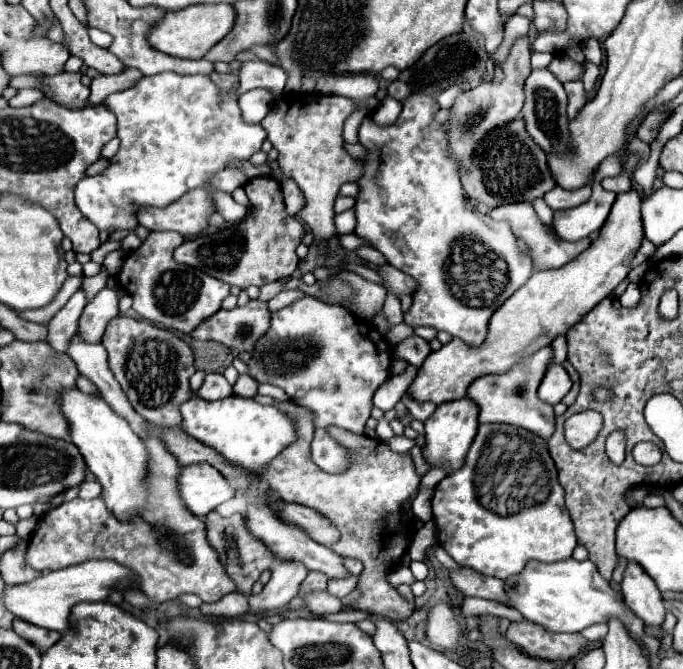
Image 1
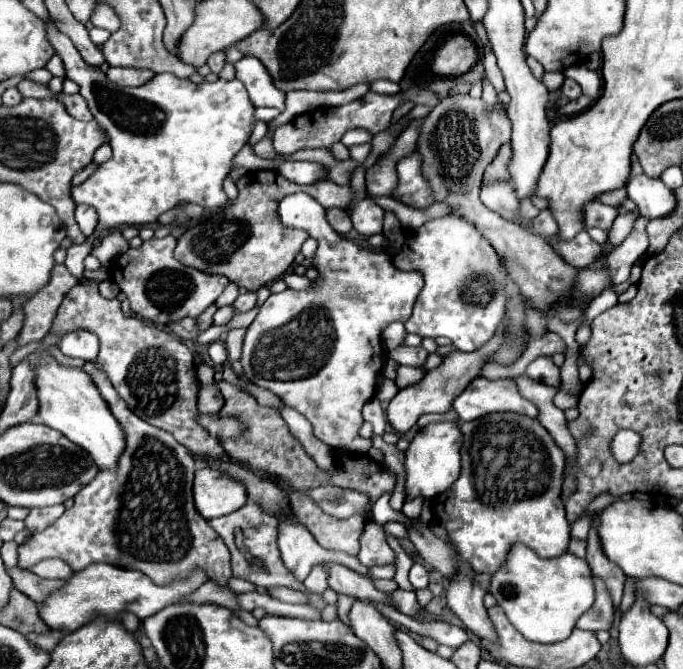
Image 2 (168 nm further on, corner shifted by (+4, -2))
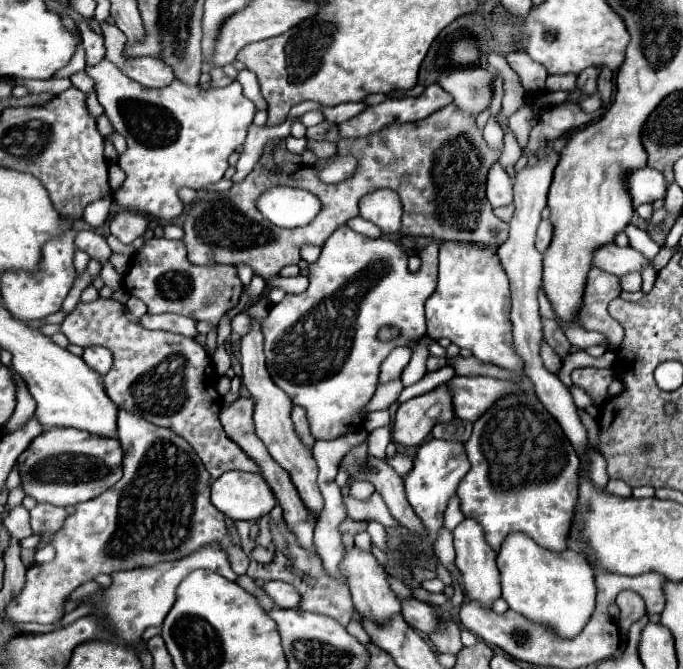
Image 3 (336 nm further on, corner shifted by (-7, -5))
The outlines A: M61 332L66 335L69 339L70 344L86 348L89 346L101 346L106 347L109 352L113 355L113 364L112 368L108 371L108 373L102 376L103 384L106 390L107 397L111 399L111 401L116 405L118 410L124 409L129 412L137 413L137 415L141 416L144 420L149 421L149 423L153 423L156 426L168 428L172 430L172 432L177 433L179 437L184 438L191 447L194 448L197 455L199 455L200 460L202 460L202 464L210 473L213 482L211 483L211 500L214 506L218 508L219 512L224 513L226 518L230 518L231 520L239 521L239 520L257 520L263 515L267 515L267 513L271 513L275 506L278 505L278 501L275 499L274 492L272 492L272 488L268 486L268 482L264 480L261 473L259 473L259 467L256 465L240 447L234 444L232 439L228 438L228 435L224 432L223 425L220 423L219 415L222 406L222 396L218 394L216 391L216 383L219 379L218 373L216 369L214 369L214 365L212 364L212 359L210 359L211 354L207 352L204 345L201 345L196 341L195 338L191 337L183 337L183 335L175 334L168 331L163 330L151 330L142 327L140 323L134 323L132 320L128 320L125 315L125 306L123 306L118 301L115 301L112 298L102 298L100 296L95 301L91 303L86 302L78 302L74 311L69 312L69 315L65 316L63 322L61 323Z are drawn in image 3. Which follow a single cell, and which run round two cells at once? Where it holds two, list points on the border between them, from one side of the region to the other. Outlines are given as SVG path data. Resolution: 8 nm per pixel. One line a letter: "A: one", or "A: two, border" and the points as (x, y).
A: two, border (258, 472), (236, 469), (227, 470), (213, 480)

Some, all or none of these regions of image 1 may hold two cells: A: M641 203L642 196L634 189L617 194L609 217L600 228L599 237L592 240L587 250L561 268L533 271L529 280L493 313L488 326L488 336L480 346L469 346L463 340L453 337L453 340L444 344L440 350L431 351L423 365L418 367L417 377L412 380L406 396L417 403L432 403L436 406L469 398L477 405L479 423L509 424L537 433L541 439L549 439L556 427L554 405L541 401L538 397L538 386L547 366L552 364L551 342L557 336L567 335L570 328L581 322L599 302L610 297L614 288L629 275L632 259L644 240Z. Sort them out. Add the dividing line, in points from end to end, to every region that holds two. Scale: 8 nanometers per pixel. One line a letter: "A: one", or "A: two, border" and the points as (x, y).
A: two, border (549, 346), (541, 347), (515, 363), (507, 371), (480, 375), (466, 389), (466, 397)

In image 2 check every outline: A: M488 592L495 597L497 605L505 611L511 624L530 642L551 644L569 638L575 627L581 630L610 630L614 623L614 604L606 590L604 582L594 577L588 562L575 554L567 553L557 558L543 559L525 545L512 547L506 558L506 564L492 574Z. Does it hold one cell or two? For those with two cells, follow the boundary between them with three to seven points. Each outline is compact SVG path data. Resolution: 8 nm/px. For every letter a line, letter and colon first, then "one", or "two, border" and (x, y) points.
A: two, border (594, 577), (594, 601), (590, 608), (576, 621), (576, 626)

